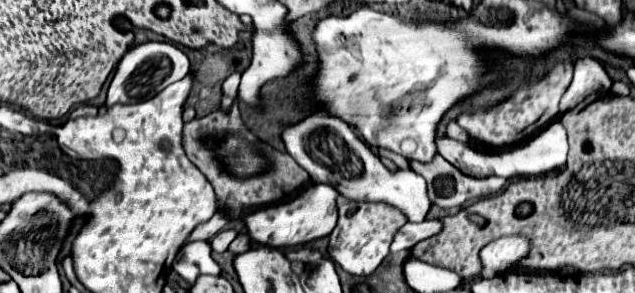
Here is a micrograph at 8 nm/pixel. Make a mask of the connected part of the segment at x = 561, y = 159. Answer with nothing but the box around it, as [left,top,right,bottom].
[438,121,568,179]

